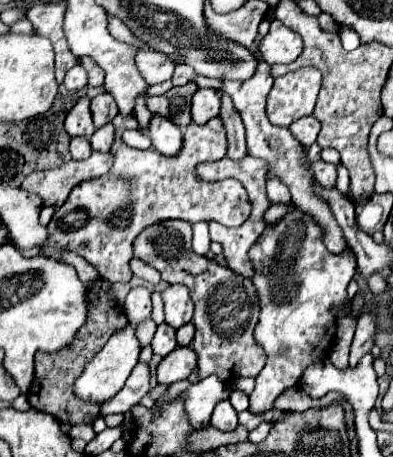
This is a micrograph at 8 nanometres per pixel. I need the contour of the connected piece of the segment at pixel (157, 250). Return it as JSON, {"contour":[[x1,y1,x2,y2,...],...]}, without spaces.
{"contour":[[165,220,141,230,133,240,133,256,155,268,169,284,185,284,195,304,193,324,197,328,191,342,197,352,199,376,219,376,235,382,241,376,257,376,265,364,265,354,253,342,253,328,259,318,259,298,249,278,235,274,215,260,199,256,191,246,191,224,185,220]]}

